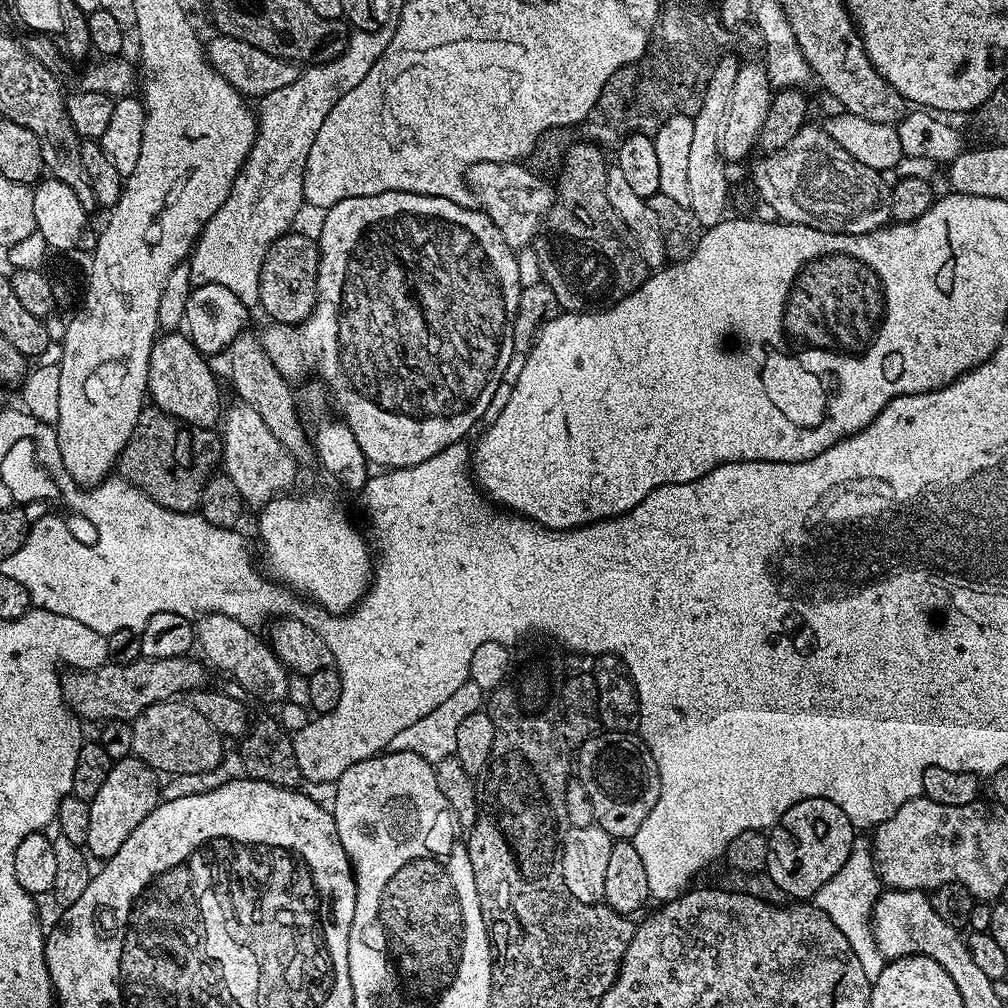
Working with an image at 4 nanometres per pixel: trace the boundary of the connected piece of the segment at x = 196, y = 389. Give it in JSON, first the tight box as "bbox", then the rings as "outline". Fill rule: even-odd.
{"bbox":[148,330,222,429],"outline":[[[177,330],[161,335],[153,344],[148,363],[148,396],[155,407],[180,421],[181,425],[215,429],[222,416],[216,376],[199,352],[201,349],[195,343],[192,345],[182,333]]]}

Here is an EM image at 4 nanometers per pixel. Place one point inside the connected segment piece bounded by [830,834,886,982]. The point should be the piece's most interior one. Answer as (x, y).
(857, 885)

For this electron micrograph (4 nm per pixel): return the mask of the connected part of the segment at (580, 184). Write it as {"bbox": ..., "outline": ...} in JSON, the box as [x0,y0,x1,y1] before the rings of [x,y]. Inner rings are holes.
{"bbox":[535,142,650,312],"outline":[[[591,142],[583,143],[573,143],[564,154],[558,169],[560,181],[554,184],[552,208],[546,217],[548,236],[541,235],[535,245],[543,283],[554,290],[554,298],[558,298],[564,312],[595,312],[601,308],[611,308],[622,298],[634,294],[634,290],[638,290],[650,275],[650,269],[644,264],[630,230],[622,218],[618,218],[614,206],[610,206],[610,198],[606,198],[610,164],[604,161],[605,149]]]}

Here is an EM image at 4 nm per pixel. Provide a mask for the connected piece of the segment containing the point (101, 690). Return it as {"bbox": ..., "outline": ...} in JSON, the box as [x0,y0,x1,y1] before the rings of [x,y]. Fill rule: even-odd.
{"bbox":[60,655,205,722],"outline":[[[191,655],[162,660],[141,658],[129,664],[109,662],[95,670],[68,670],[60,677],[60,689],[64,695],[64,703],[80,717],[81,721],[131,722],[150,705],[171,701],[179,697],[176,696],[179,692],[188,694],[203,685],[200,683],[204,680],[205,665],[199,659],[198,661],[192,659]]]}

